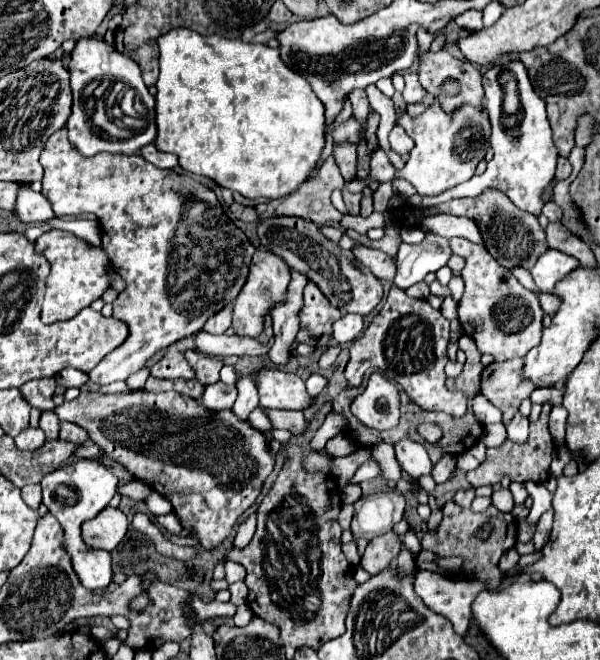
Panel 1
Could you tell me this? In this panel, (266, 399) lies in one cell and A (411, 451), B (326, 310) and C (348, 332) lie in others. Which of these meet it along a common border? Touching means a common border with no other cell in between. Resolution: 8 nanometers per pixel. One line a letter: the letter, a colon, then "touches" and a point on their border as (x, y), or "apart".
A: apart
B: apart
C: apart

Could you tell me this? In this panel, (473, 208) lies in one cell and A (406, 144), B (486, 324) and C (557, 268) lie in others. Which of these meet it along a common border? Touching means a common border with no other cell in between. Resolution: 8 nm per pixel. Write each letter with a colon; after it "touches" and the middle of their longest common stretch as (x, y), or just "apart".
A: apart
B: touches (494, 258)
C: touches (537, 260)

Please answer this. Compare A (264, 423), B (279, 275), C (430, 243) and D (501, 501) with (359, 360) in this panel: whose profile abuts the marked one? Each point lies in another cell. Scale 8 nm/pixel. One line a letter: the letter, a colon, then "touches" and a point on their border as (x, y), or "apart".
A: apart
B: apart
C: touches (397, 287)
D: apart

